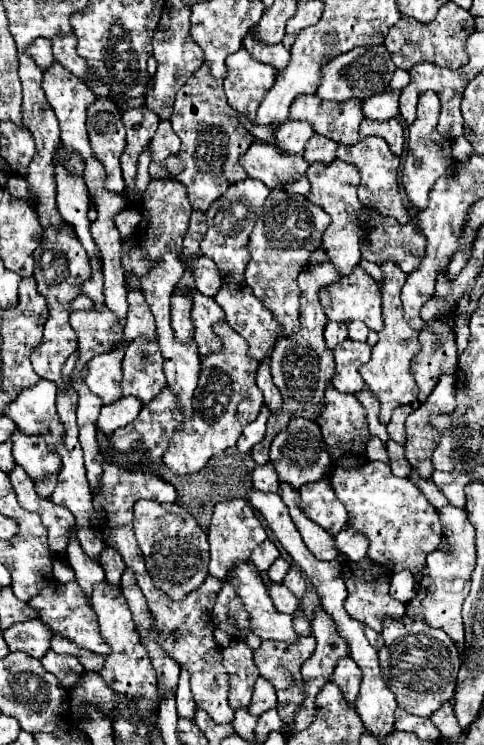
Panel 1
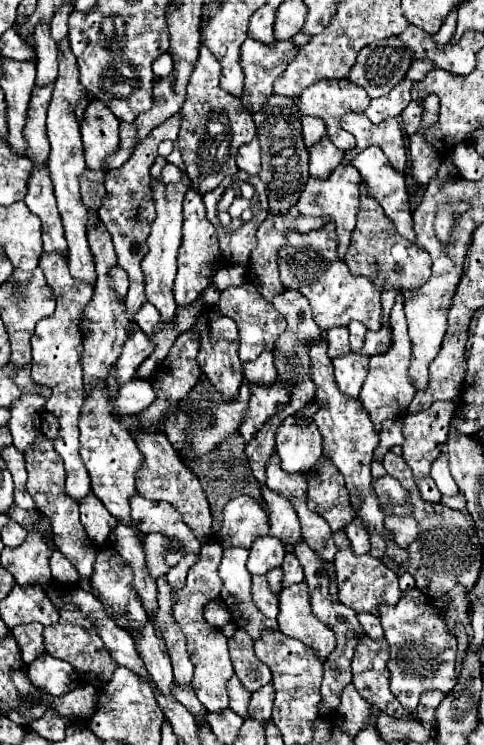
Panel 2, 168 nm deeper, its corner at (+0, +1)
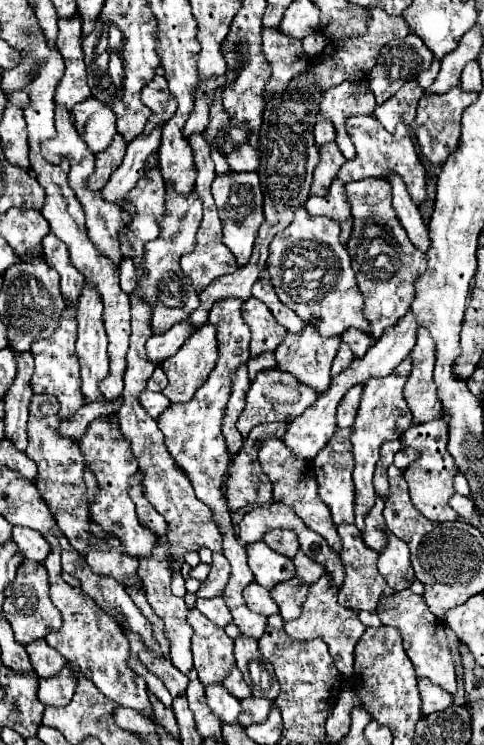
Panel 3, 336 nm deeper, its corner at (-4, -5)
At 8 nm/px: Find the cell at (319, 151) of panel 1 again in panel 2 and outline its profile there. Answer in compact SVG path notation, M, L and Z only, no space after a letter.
M326 135L308 149L310 153L310 175L326 179L344 159L344 151L338 149Z

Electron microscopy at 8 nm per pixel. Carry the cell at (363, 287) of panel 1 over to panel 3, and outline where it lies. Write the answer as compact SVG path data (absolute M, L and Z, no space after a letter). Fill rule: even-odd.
M302 205L296 209L294 221L270 243L268 273L276 295L282 303L294 309L302 321L318 323L316 327L322 337L340 335L348 327L370 333L370 323L362 317L362 295L358 293L354 281L350 257L340 245L338 235L340 229L336 221L326 217L312 217ZM324 255L328 255L328 259L324 259Z

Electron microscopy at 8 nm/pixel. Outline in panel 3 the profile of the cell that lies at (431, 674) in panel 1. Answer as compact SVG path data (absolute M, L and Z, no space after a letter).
M410 589L394 593L390 597L380 597L376 613L380 617L380 621L384 625L392 625L398 627L402 637L404 637L404 649L406 655L410 657L414 669L416 669L416 677L426 677L430 681L434 681L436 685L440 685L444 691L448 693L456 693L456 671L454 671L454 661L450 655L450 649L446 645L446 635L444 635L444 623L438 621L422 595L414 595Z

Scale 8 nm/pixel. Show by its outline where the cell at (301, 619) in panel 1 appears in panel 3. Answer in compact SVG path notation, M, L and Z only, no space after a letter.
M324 573L316 583L310 585L306 603L302 605L302 615L294 621L286 621L284 629L292 639L314 639L320 637L326 641L326 645L330 647L330 655L338 667L338 671L342 673L342 677L352 677L352 667L354 667L354 645L360 639L360 635L364 633L364 625L358 619L356 611L350 611L348 607L338 603L338 587L334 585L332 577L328 573Z

